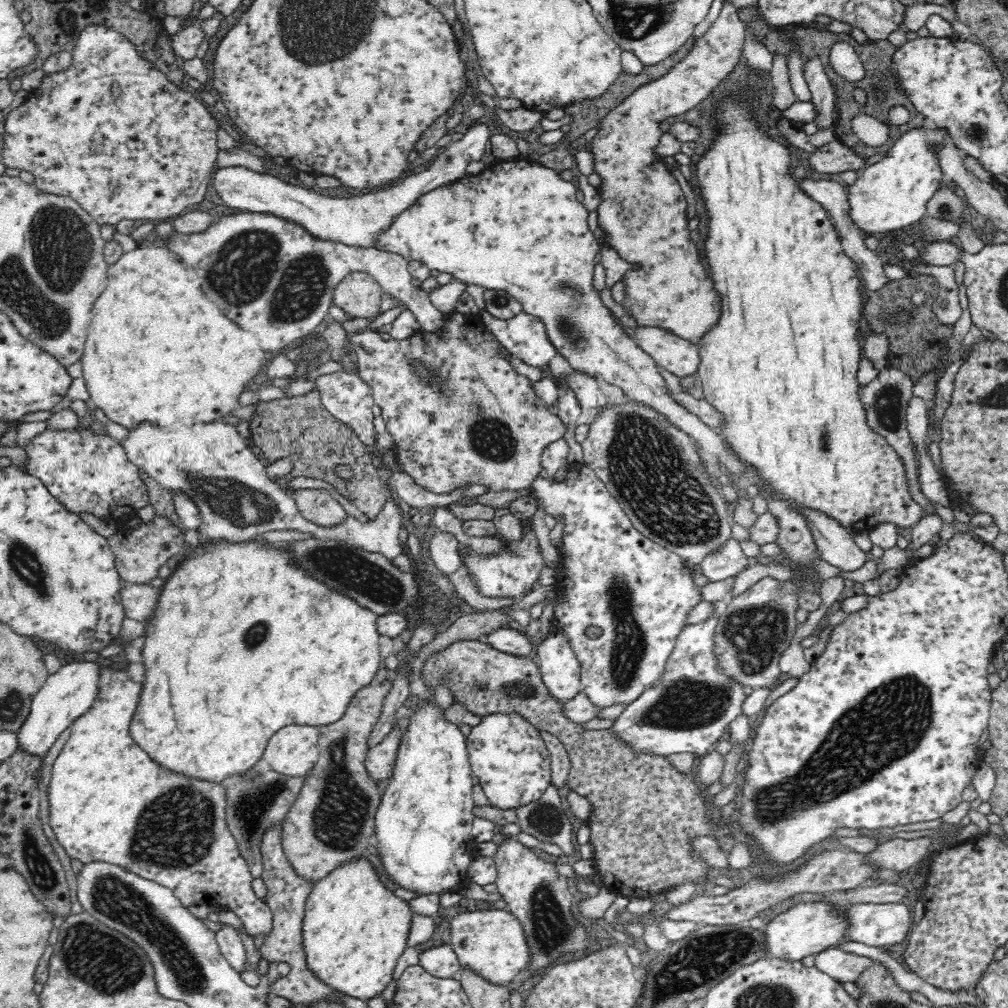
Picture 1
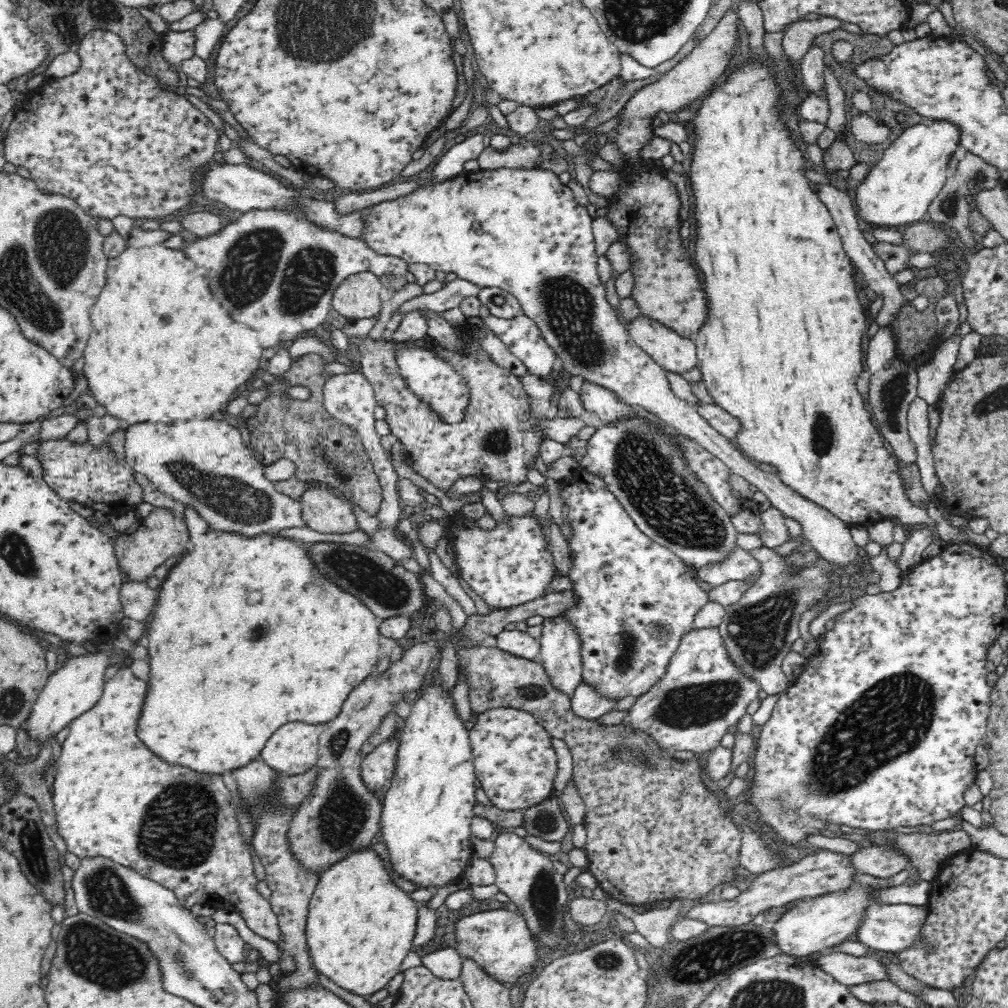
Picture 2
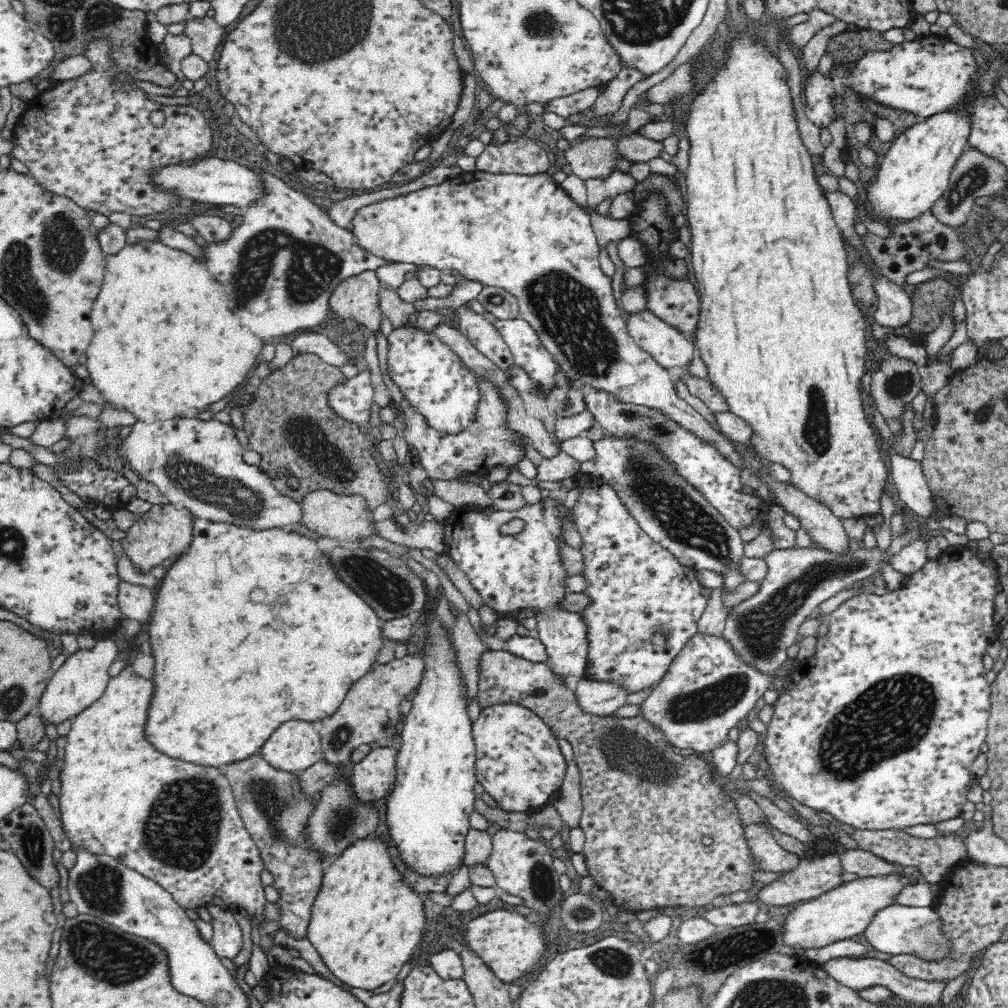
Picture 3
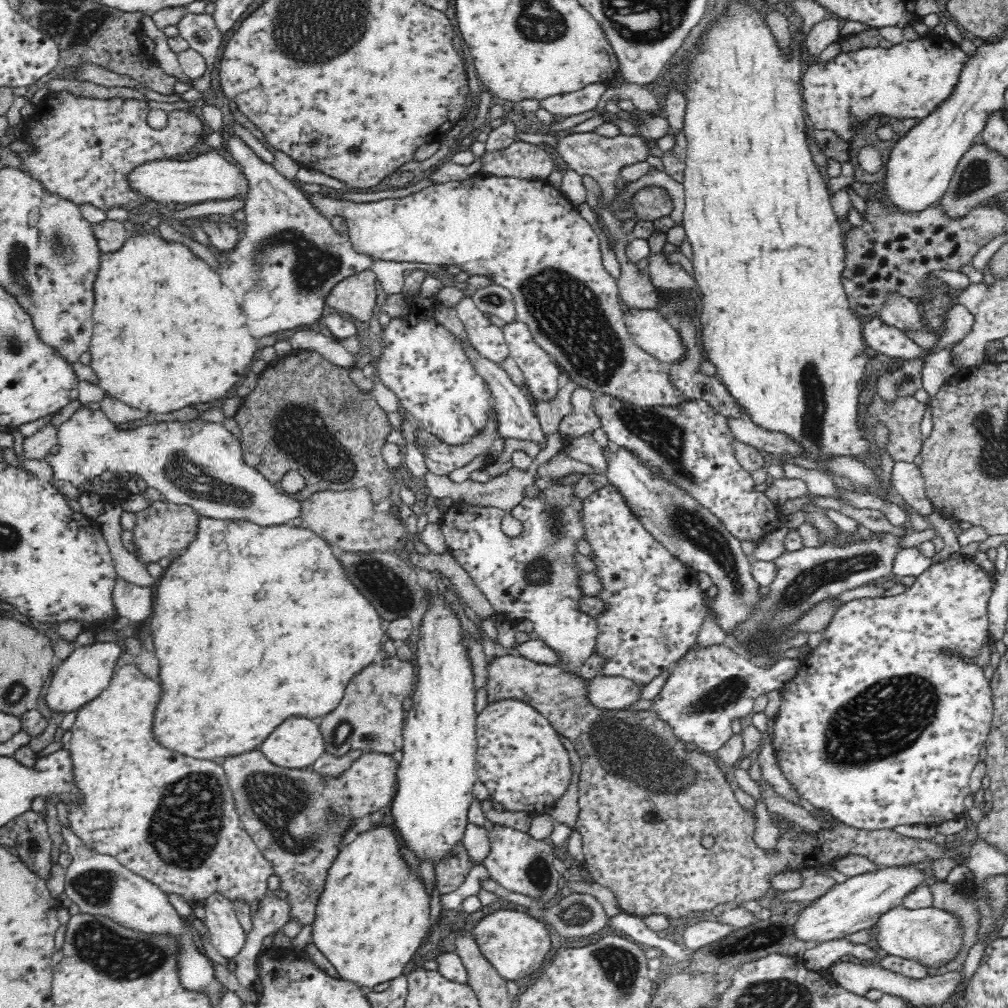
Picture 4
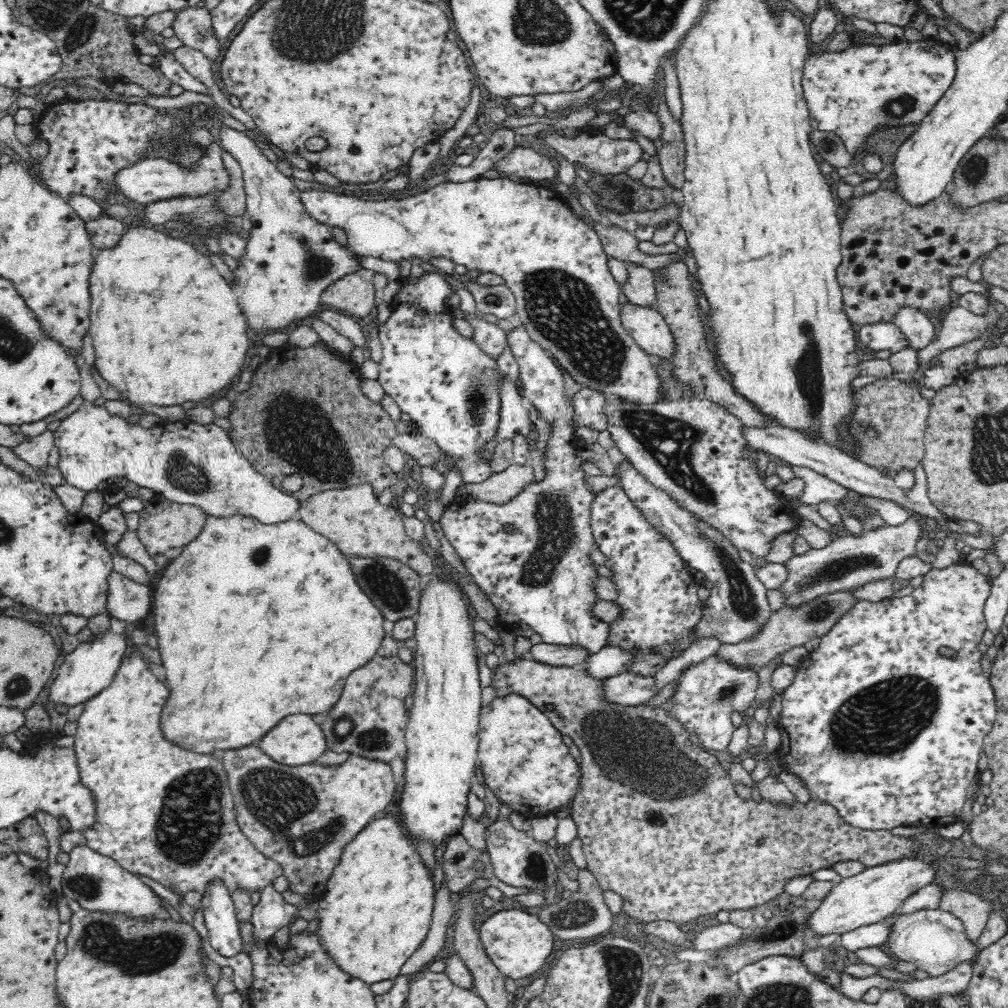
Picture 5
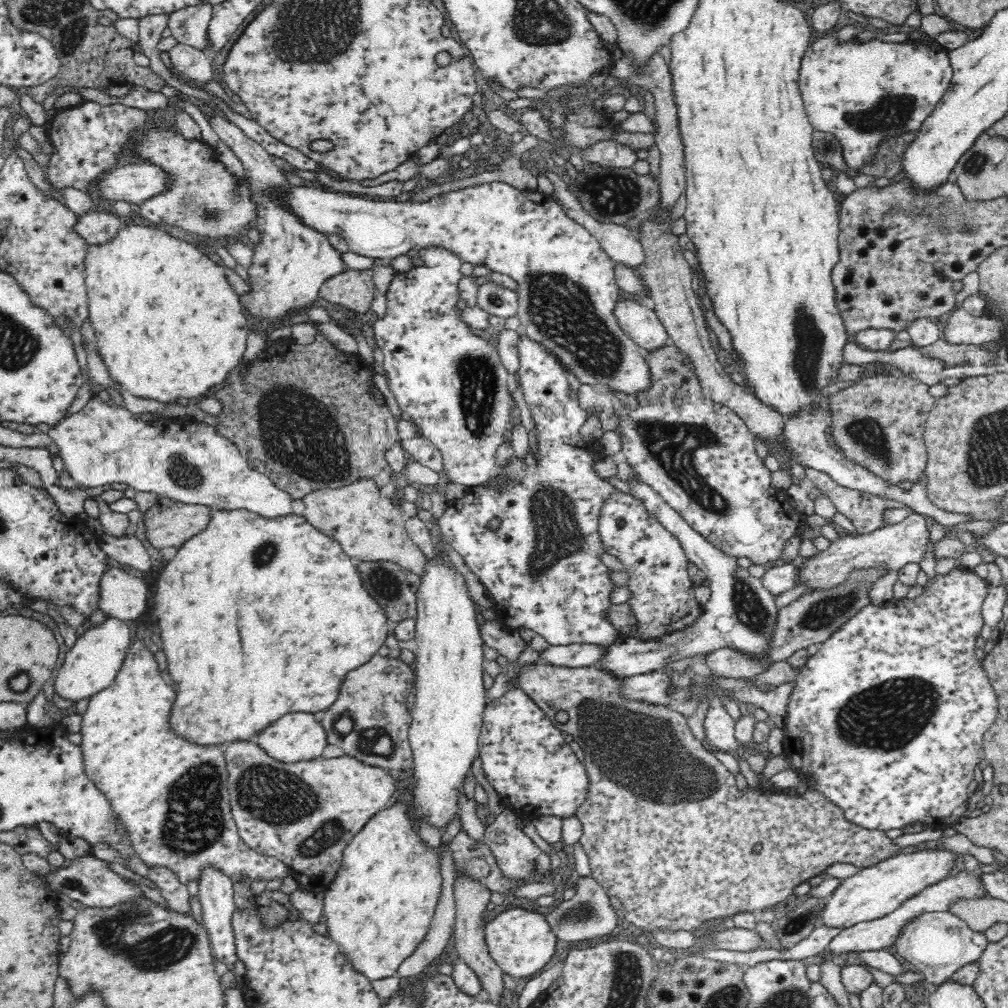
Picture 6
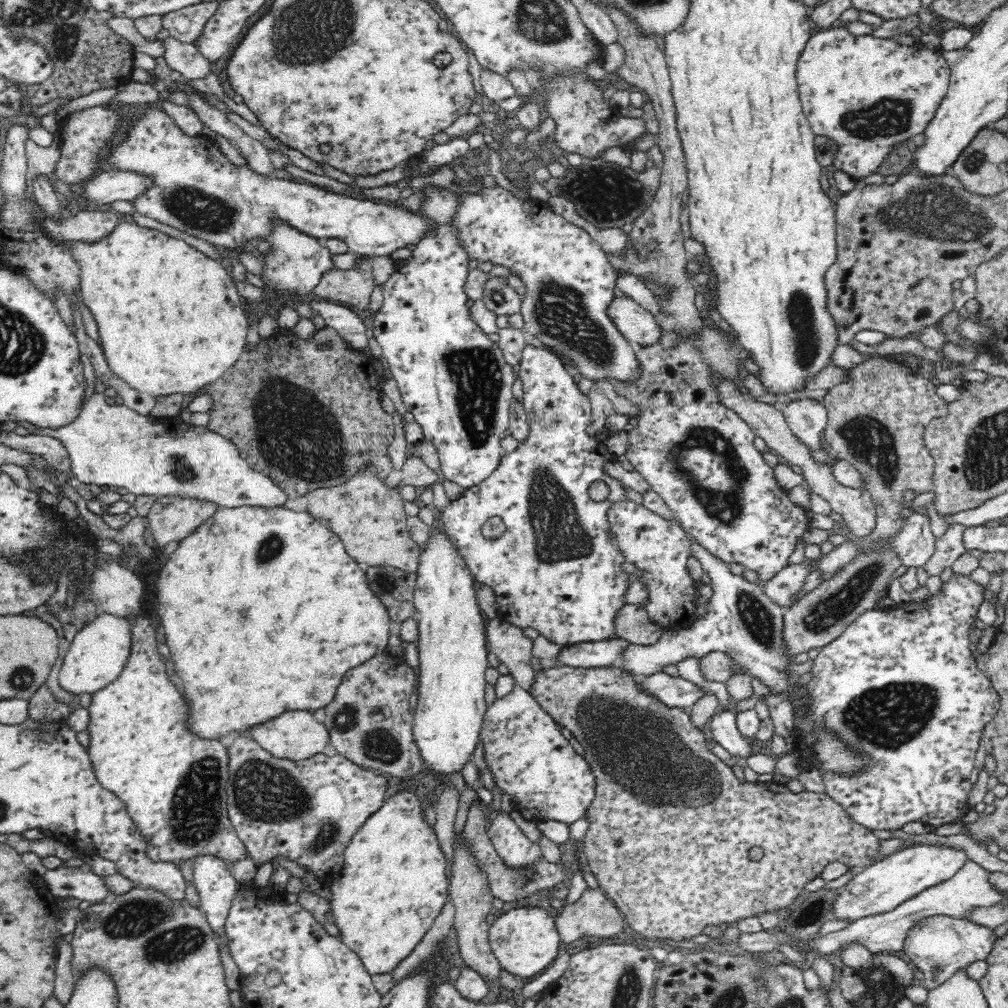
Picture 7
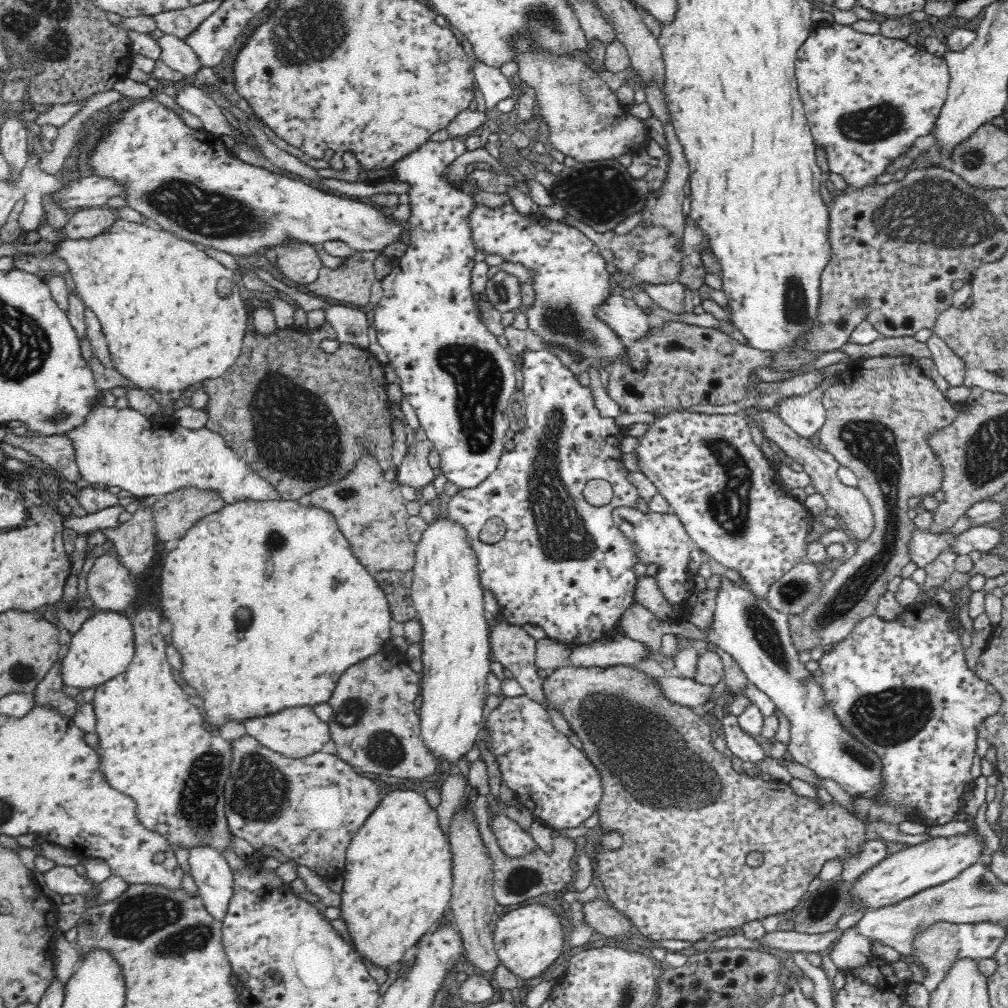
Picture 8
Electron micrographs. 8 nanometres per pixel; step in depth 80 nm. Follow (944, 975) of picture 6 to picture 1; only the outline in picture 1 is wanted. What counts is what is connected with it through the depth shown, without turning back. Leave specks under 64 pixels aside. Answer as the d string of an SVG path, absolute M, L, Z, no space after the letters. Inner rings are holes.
M856 903L847 908L851 918L848 940L877 950L887 950L908 940L914 926L914 913L902 903Z

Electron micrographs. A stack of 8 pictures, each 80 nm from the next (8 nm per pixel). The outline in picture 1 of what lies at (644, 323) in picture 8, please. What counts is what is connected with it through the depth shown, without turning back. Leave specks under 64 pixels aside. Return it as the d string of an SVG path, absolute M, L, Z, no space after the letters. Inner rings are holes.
M636 325L635 344L649 354L658 366L678 377L696 374L700 364L698 346L657 326Z

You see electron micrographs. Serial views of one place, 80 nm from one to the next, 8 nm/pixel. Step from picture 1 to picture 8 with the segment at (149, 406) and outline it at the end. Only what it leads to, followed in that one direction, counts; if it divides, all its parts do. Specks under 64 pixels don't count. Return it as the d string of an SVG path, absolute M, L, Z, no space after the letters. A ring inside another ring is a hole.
M122 219L115 220L102 234L66 239L55 246L54 254L67 262L80 298L102 324L114 370L140 388L158 386L160 392L182 391L192 382L211 381L222 376L242 351L248 310L242 303L239 285L233 281L234 272L196 246L158 226Z

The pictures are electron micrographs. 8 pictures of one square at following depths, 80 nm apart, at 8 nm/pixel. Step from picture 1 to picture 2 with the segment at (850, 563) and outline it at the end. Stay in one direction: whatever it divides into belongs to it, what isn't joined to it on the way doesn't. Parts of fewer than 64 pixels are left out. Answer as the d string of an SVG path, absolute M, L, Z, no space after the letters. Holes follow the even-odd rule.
M478 169L426 185L394 200L371 205L362 216L364 228L360 240L380 256L396 257L407 265L427 264L434 271L455 273L458 278L480 288L495 287L500 293L514 295L522 314L534 322L546 345L562 360L563 373L582 376L585 382L613 392L621 402L652 411L668 425L706 447L724 461L735 475L755 485L767 496L773 508L800 522L807 542L822 557L842 565L855 561L858 558L857 546L852 541L847 522L787 486L778 475L763 471L738 448L735 441L719 433L693 406L672 392L666 369L636 345L618 318L618 311L608 302L606 283L602 281L597 267L599 256L595 248L592 220L587 208L576 201L572 191L550 170Z

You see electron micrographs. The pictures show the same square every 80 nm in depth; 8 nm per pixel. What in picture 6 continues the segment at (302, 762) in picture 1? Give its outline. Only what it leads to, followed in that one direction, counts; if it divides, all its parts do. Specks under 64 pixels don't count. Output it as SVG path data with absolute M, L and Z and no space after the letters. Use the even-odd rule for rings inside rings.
M294 712L282 716L276 722L260 729L254 736L254 741L260 749L264 750L270 757L280 762L307 761L320 757L324 752L328 735L321 723L316 722L314 714L306 712Z

